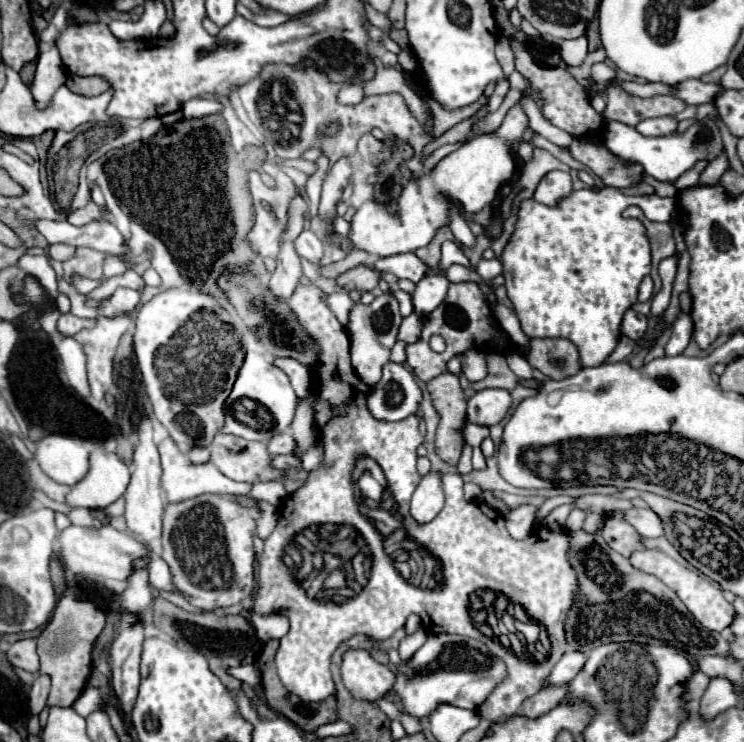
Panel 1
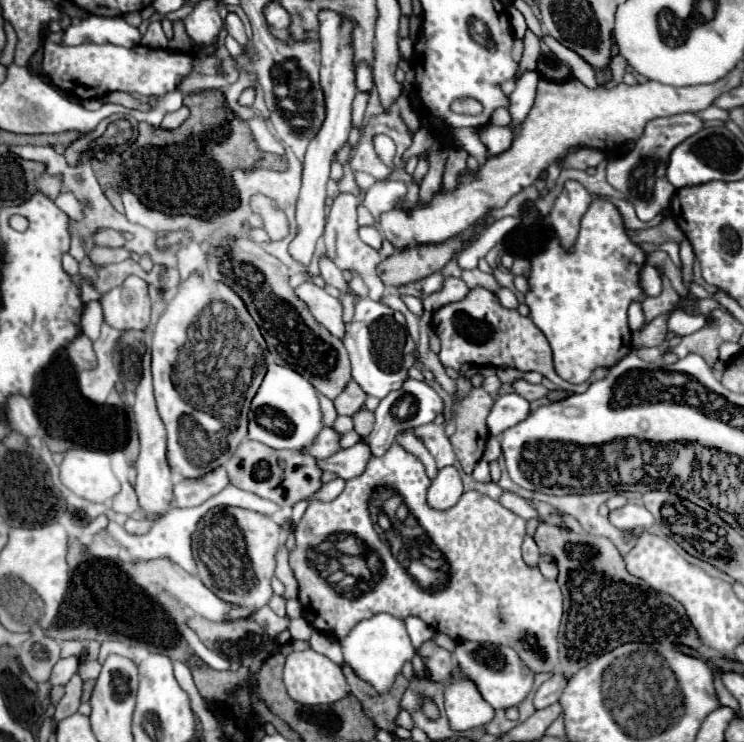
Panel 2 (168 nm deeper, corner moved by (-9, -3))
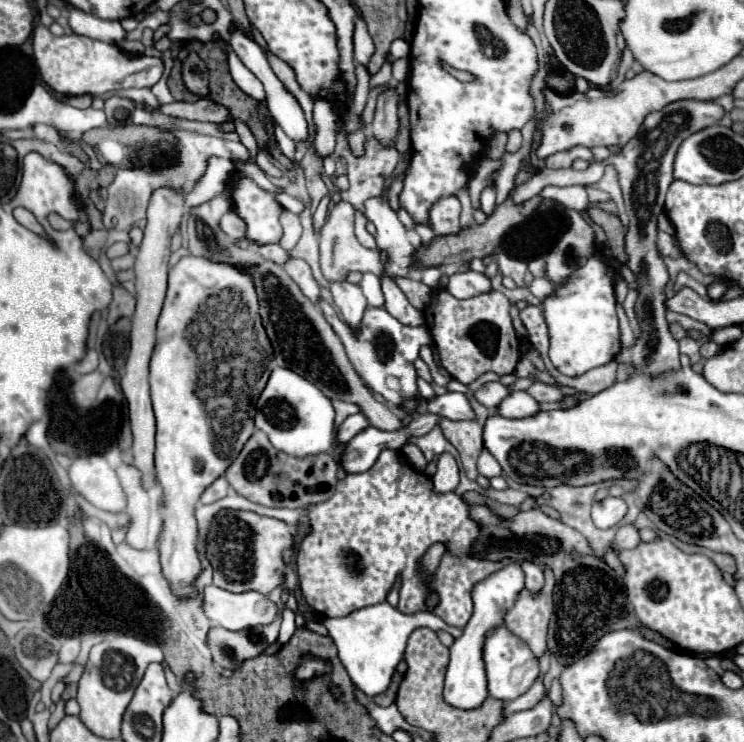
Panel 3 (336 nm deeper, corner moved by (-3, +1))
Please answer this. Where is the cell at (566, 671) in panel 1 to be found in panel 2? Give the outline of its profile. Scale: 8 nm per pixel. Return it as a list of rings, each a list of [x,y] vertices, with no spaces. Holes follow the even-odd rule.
[[[563,673],[551,675],[535,693],[535,701],[533,701],[535,709],[543,709],[543,707],[557,703],[561,697],[561,691],[567,687],[567,683],[569,683],[569,679]]]

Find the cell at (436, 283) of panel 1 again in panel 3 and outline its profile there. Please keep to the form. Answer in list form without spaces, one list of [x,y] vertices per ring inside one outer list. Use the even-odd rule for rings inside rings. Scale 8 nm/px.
[[[463,271],[463,273],[455,273],[449,277],[447,291],[457,299],[469,299],[481,293],[489,293],[493,291],[493,287],[491,287],[491,281],[483,273]]]

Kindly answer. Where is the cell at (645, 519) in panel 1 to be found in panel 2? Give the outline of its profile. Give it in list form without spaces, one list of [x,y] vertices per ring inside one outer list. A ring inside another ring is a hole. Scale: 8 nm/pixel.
[[[627,503],[625,507],[611,511],[609,521],[617,529],[637,529],[637,531],[643,531],[655,525],[653,515],[643,505],[635,505],[635,503]]]

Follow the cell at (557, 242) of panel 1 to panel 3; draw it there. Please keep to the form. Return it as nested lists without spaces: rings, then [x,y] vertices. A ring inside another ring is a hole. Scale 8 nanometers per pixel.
[[[593,255],[567,283],[559,285],[555,295],[543,301],[543,315],[549,327],[551,363],[565,375],[583,375],[585,371],[605,365],[621,351],[619,323],[615,313],[615,289],[611,279],[615,269],[607,267],[601,255]]]

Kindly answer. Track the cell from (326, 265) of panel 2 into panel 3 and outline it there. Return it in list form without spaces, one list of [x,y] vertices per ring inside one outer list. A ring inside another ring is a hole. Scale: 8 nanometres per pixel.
[[[331,283],[331,293],[335,299],[335,305],[341,309],[343,321],[351,327],[351,329],[359,329],[361,327],[361,319],[365,315],[365,309],[369,307],[363,291],[359,285],[353,283]]]

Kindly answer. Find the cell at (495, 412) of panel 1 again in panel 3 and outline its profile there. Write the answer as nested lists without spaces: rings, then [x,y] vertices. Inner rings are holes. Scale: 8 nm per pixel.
[[[511,391],[507,399],[497,407],[497,413],[503,417],[533,417],[539,413],[539,403],[527,391]]]

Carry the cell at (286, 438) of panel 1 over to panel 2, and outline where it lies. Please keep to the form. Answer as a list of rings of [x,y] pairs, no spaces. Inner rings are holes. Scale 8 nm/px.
[[[323,429],[315,437],[315,441],[303,449],[303,453],[309,453],[311,457],[317,457],[317,459],[327,459],[337,451],[339,451],[339,433],[333,429]]]

